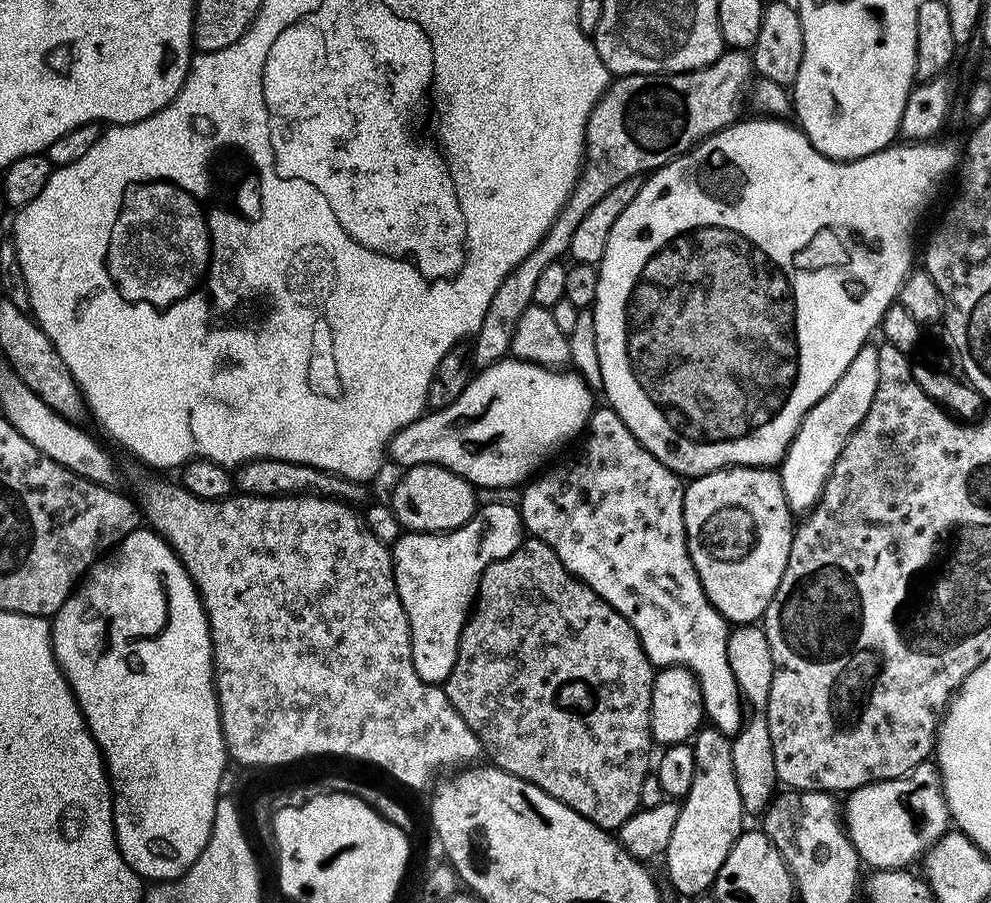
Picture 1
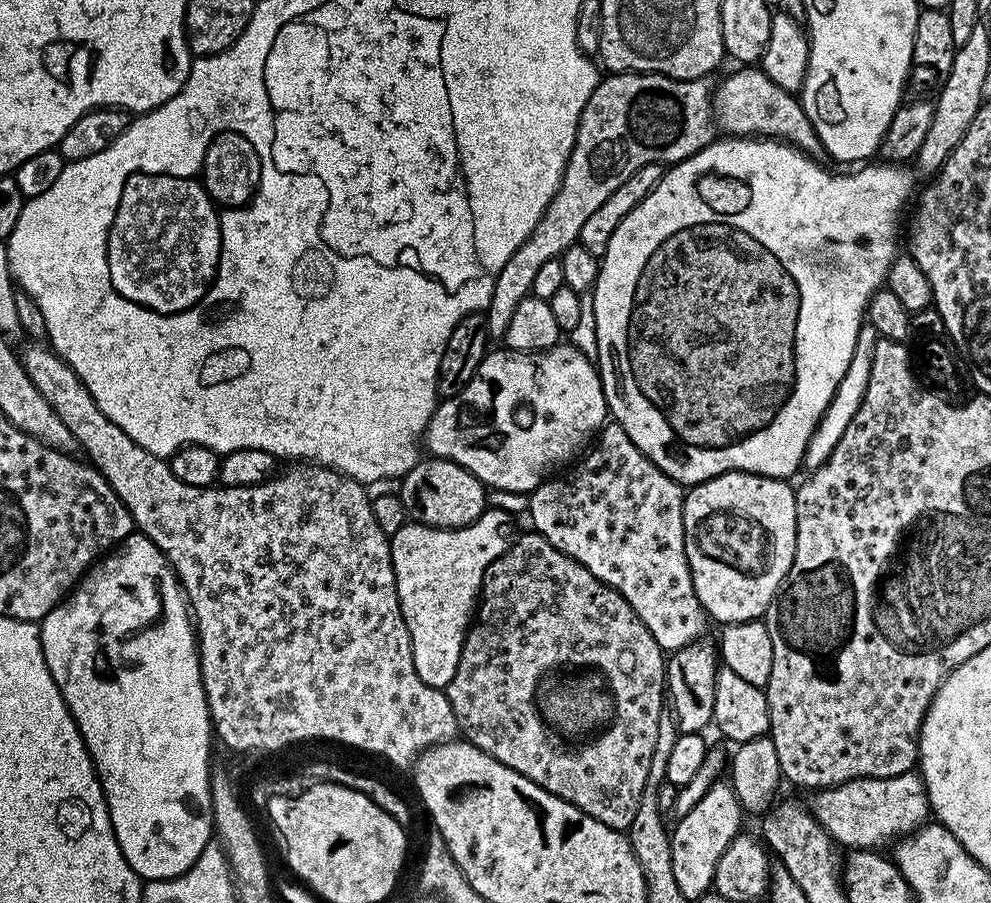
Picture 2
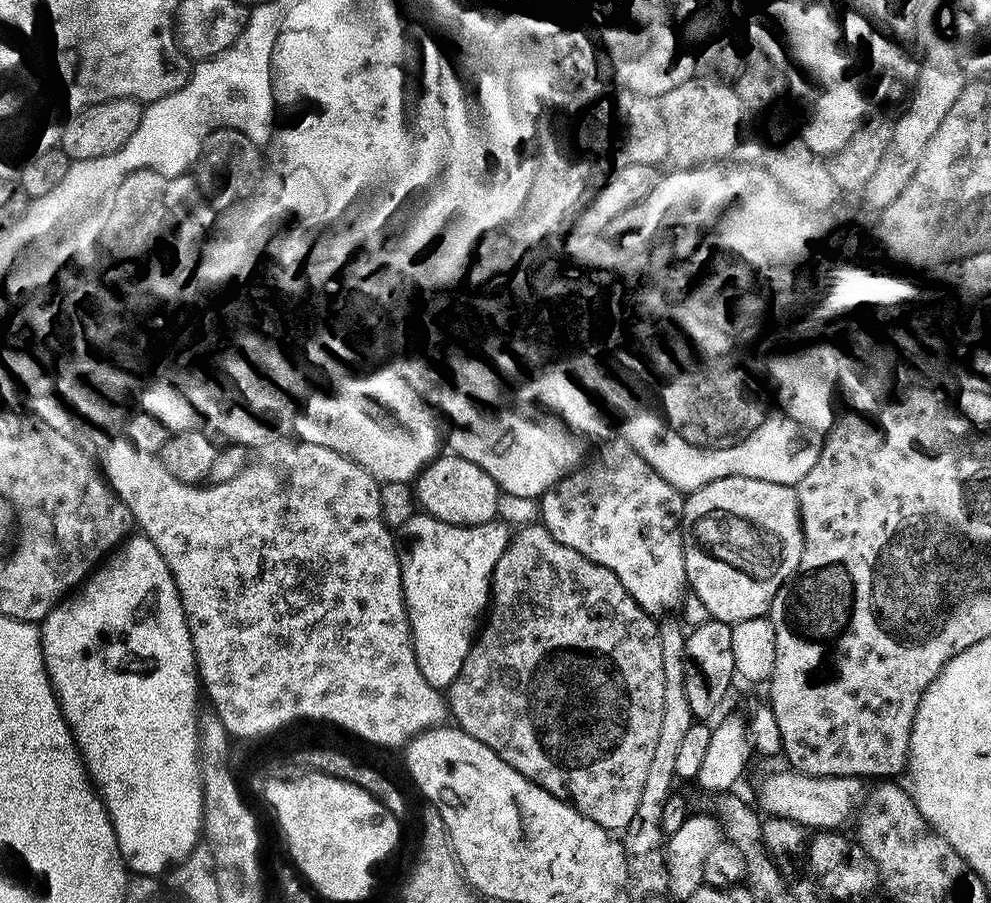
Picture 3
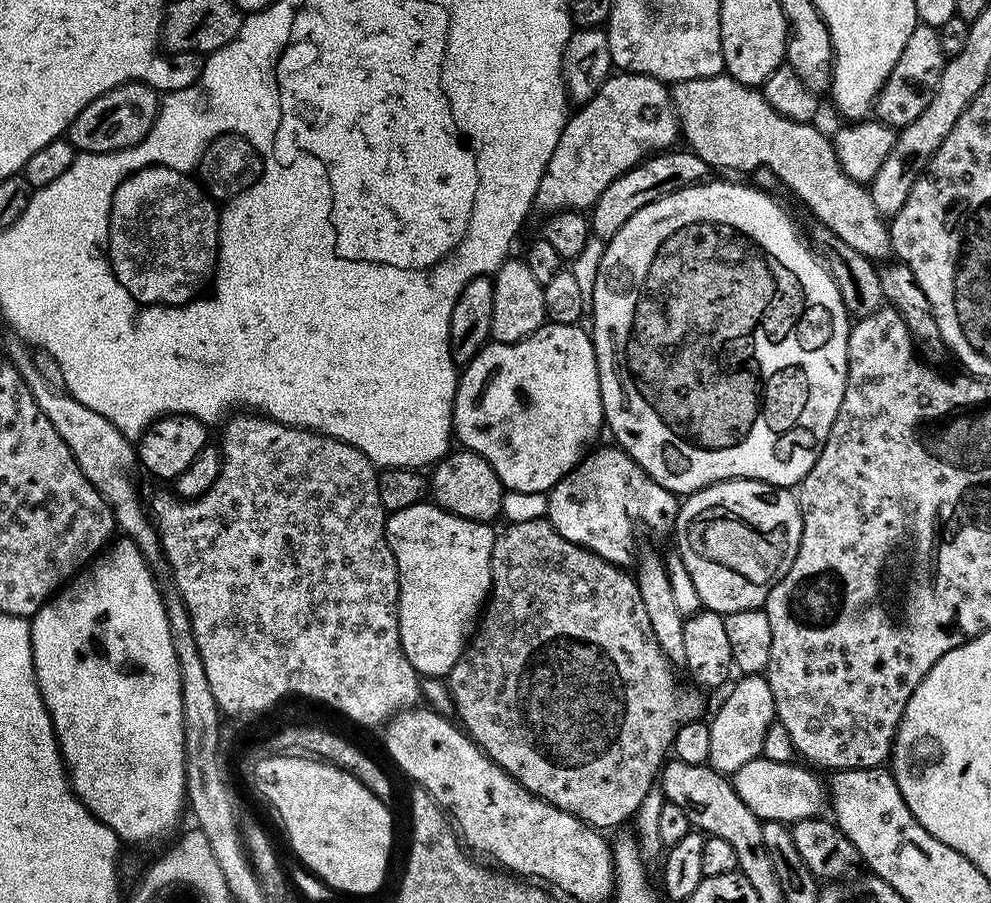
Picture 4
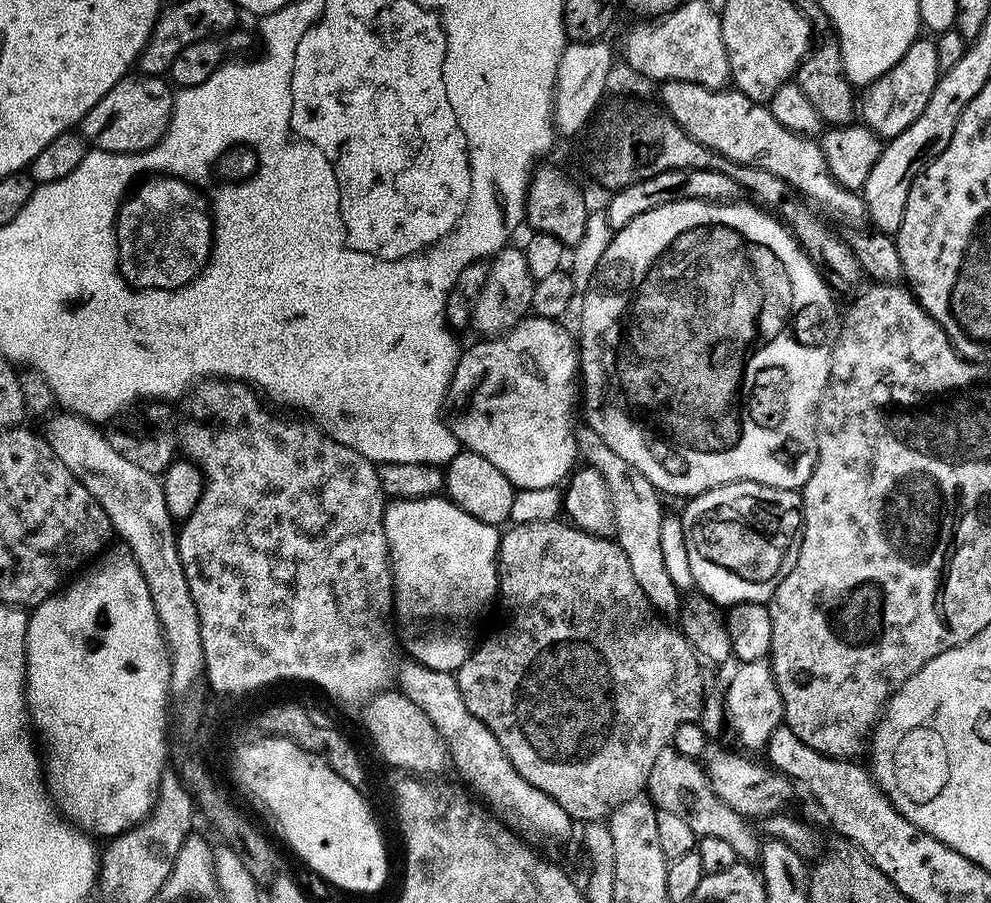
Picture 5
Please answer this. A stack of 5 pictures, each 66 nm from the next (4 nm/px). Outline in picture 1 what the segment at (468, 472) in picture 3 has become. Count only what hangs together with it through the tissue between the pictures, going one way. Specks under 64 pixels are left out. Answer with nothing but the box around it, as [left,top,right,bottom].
[390,464,477,532]

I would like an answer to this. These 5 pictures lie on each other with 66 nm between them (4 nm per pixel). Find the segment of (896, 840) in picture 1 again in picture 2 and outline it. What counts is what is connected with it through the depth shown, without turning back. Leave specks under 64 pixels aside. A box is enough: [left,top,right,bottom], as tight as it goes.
[810,771,930,850]

